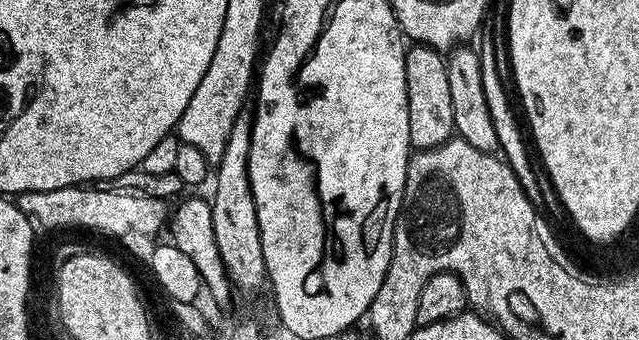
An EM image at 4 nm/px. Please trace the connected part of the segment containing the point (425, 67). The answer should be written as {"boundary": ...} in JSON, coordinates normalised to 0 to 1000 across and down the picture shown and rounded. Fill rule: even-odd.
{"boundary":[[[645,132],[632,153],[635,179],[635,262],[642,321],[642,415],[646,435],[665,444],[709,406],[710,335],[704,303],[704,247],[700,235],[700,182],[690,153],[676,138]]]}

